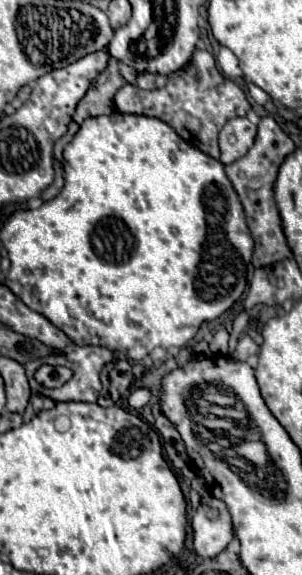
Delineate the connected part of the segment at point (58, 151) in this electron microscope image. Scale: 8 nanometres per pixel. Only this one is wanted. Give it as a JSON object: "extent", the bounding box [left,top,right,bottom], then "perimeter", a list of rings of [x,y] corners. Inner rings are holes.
{"extent":[53,121,79,162],"perimeter":[[[72,121],[70,125],[68,125],[68,131],[66,134],[55,143],[53,153],[54,157],[59,162],[62,162],[62,152],[64,147],[72,141],[78,129],[79,125],[76,122]]]}

